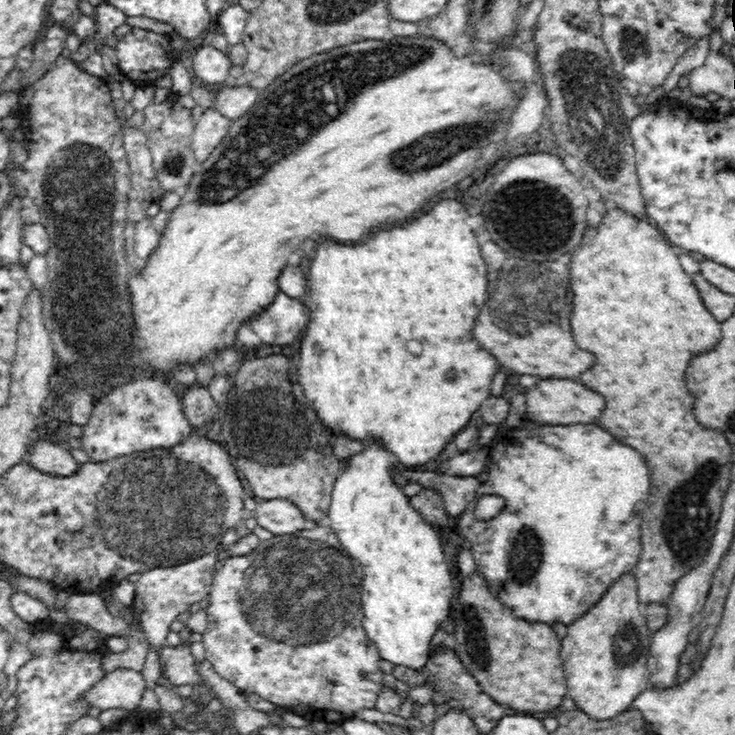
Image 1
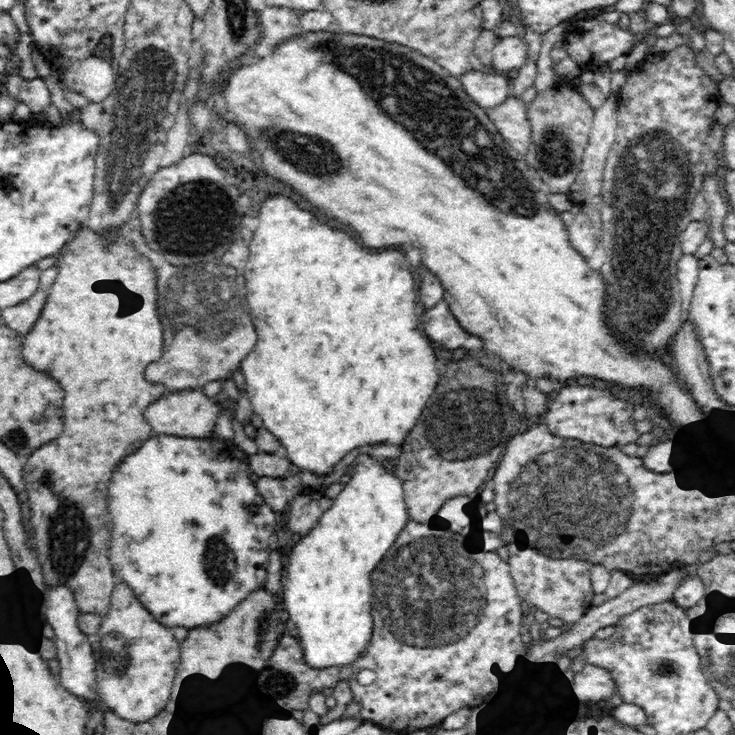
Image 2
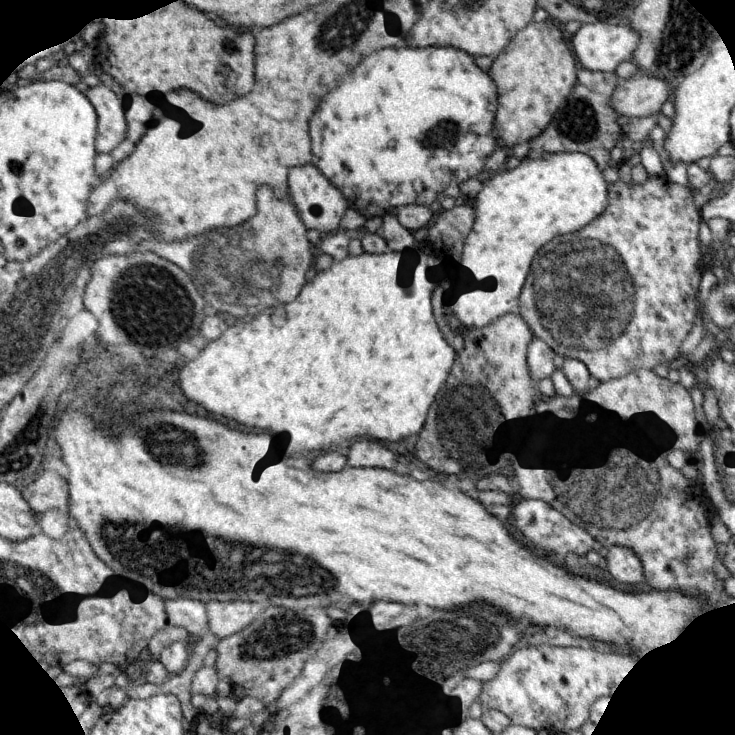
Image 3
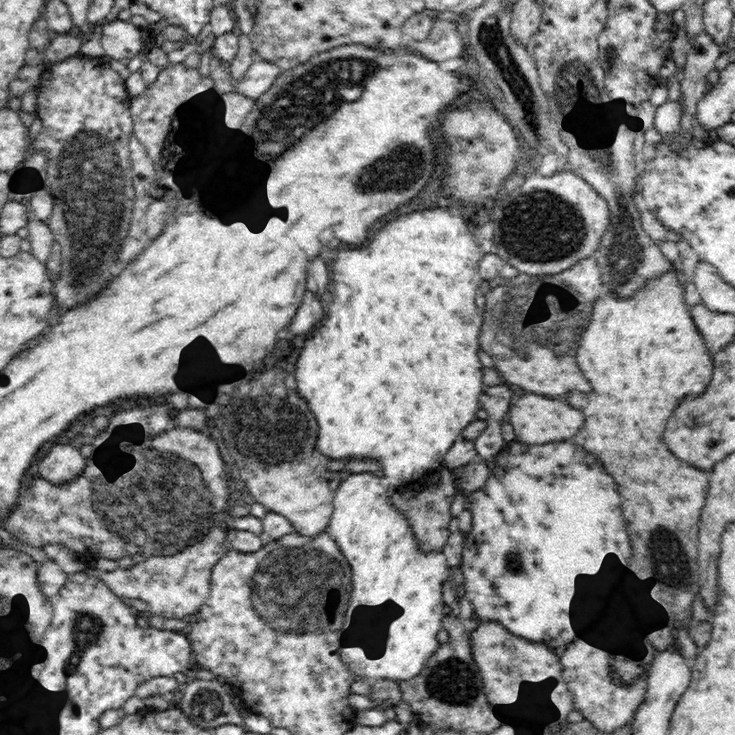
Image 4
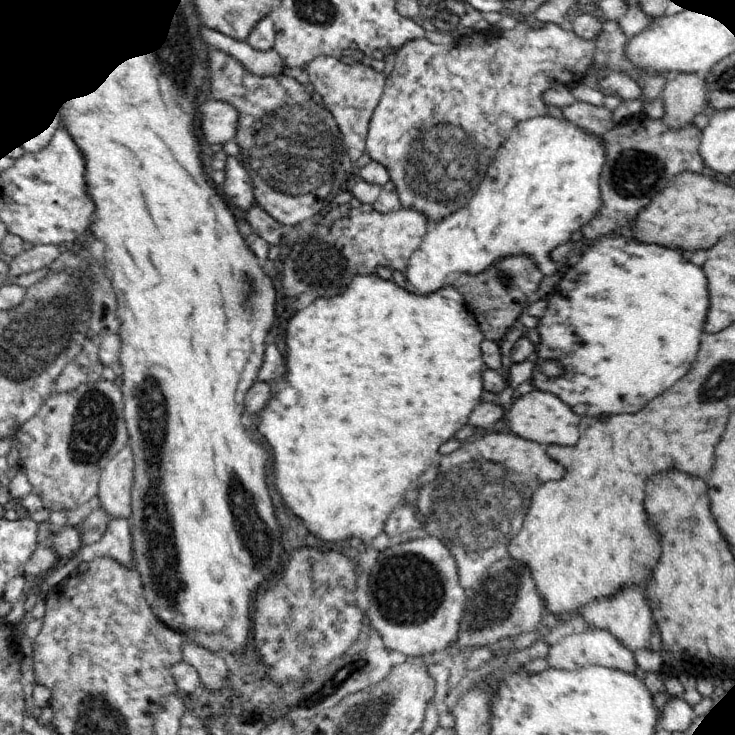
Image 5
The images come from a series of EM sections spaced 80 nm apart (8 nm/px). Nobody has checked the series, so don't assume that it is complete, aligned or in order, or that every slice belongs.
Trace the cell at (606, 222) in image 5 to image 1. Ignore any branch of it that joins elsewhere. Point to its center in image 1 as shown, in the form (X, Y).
(453, 686)

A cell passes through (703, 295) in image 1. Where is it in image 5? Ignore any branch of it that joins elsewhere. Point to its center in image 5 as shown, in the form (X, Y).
(628, 620)

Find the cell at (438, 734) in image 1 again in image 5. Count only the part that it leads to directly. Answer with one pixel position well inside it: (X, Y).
(685, 98)

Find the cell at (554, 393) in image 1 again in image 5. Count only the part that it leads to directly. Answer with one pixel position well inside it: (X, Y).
(537, 416)

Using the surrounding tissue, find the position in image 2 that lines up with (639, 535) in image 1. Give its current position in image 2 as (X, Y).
(111, 540)

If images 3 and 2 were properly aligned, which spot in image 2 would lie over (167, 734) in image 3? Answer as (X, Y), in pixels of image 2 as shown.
(566, 3)

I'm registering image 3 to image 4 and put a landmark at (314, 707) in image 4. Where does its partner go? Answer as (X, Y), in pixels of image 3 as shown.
(670, 215)

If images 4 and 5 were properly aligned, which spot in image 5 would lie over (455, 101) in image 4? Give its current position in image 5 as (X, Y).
(263, 648)

